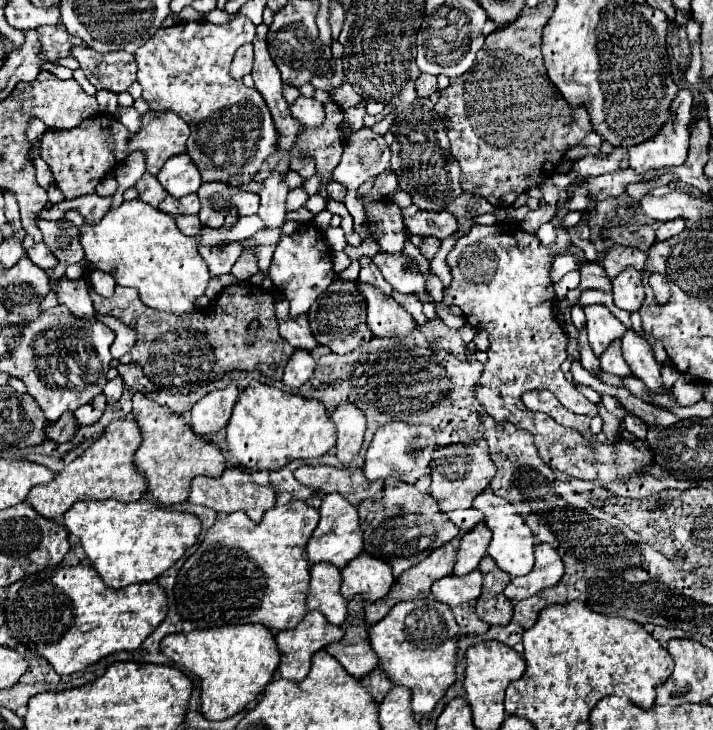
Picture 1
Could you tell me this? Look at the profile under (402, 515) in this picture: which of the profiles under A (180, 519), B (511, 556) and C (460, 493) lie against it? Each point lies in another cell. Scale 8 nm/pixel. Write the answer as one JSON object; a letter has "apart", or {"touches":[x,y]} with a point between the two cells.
{"A":"apart","B":"apart","C":{"touches":[444,513]}}

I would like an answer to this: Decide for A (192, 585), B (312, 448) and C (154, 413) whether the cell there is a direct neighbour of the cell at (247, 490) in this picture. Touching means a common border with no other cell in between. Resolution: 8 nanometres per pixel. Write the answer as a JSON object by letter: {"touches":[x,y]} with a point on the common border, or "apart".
{"A":{"touches":[248,515]},"B":{"touches":[241,467]},"C":{"touches":[204,475]}}

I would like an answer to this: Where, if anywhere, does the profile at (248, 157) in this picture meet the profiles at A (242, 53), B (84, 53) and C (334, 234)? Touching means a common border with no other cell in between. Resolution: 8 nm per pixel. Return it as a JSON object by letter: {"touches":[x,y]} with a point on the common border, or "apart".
{"A":{"touches":[232,59]},"B":{"touches":[137,66]},"C":"apart"}

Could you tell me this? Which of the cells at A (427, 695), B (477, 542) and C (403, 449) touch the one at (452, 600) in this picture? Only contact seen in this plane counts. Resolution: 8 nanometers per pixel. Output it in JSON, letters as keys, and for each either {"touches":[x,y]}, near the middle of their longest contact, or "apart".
{"A":{"touches":[441,601]},"B":{"touches":[465,574]},"C":"apart"}

